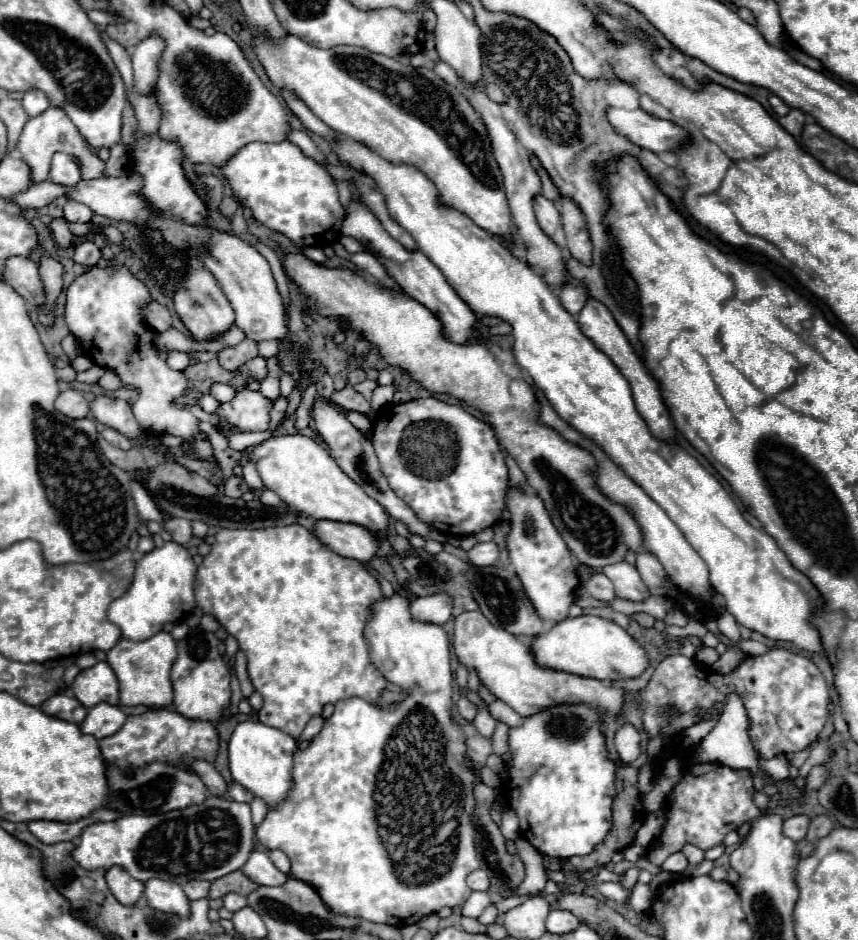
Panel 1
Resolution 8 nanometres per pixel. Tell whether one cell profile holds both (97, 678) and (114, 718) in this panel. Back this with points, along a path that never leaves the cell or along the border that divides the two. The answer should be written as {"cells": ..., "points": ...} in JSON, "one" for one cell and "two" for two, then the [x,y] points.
{"cells":"two","points":[[88,709],[93,708],[96,704],[100,704],[100,702],[107,702],[108,704],[119,705]]}

